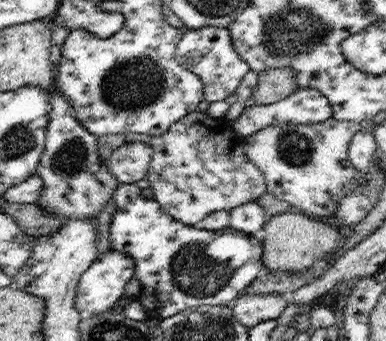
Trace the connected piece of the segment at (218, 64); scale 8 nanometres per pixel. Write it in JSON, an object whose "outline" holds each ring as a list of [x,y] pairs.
{"outline":[[[208,26],[189,30],[178,42],[175,58],[181,66],[193,71],[202,80],[204,100],[208,104],[225,100],[228,95],[234,94],[244,75],[251,70],[236,53],[227,27]]]}

